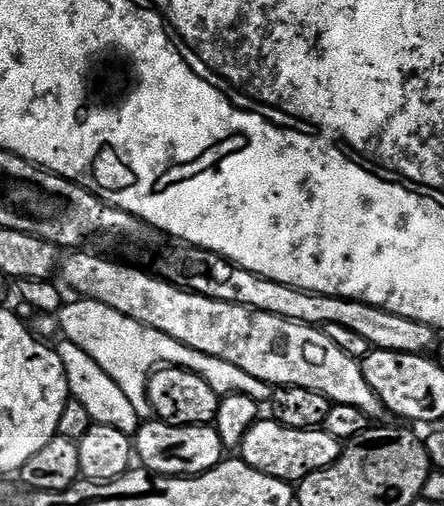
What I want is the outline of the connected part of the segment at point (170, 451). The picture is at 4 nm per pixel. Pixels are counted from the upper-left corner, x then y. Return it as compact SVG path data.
M152 418L141 423L134 434L134 456L143 467L159 476L200 476L225 459L226 449L215 427L207 424L174 426L165 420Z

